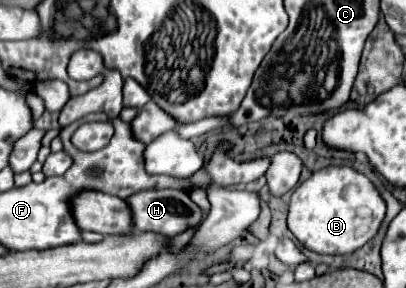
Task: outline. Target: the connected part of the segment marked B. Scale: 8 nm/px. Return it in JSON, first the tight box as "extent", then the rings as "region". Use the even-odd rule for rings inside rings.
{"extent":[288,166,386,254],"region":[[[328,166],[294,188],[288,208],[288,228],[296,240],[318,254],[346,254],[364,246],[384,220],[386,204],[374,184],[348,166]]]}

